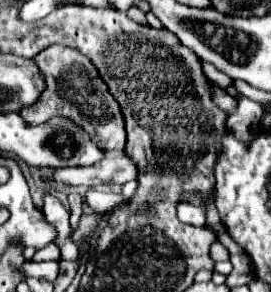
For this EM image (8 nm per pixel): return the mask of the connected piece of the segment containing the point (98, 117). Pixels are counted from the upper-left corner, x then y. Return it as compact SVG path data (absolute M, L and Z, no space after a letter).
M49 46L43 52L39 52L33 60L39 66L39 72L43 74L47 86L35 104L19 108L17 114L25 120L25 124L37 126L53 116L65 116L65 118L71 118L75 124L83 126L85 132L91 136L91 140L105 154L113 150L123 152L127 142L125 118L123 118L121 106L109 92L107 84L99 76L93 62L85 54L81 54L77 48L67 48L67 46Z

